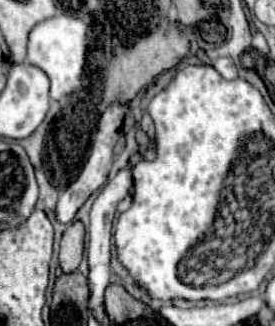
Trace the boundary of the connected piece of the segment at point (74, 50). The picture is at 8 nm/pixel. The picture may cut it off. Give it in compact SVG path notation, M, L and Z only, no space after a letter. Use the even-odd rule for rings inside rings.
M53 16L51 20L39 22L29 34L27 46L27 60L47 72L51 80L51 98L61 100L71 96L77 90L83 90L83 76L85 76L85 62L87 62L87 34L93 30L91 24L69 18L69 16Z

